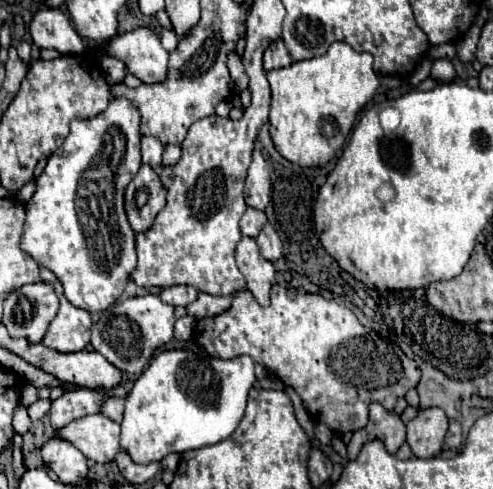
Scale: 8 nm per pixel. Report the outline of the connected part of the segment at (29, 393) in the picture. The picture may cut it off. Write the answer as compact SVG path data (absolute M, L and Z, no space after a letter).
M24 384L22 386L22 390L20 390L20 402L24 404L24 406L30 406L32 402L36 402L38 400L38 394L36 394L36 388L32 386L32 384Z

